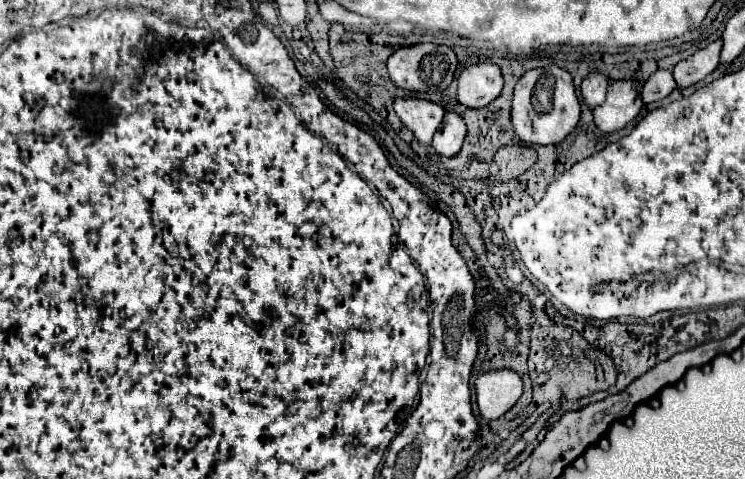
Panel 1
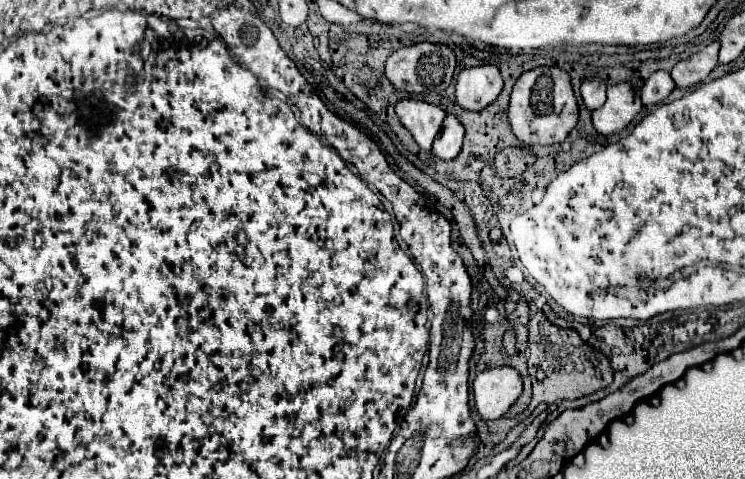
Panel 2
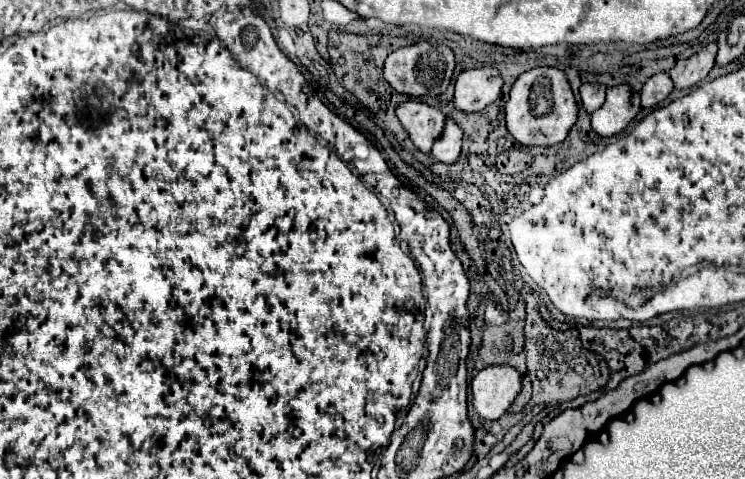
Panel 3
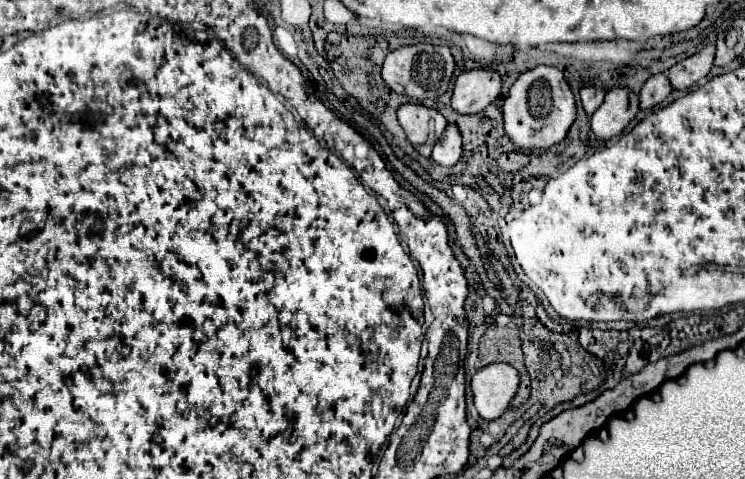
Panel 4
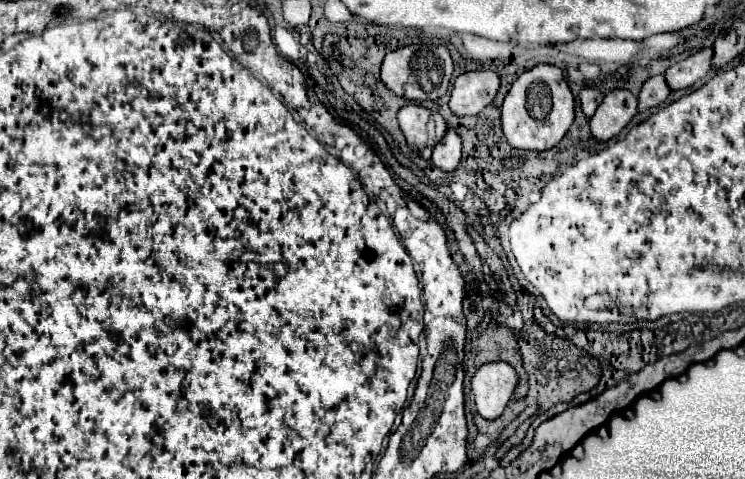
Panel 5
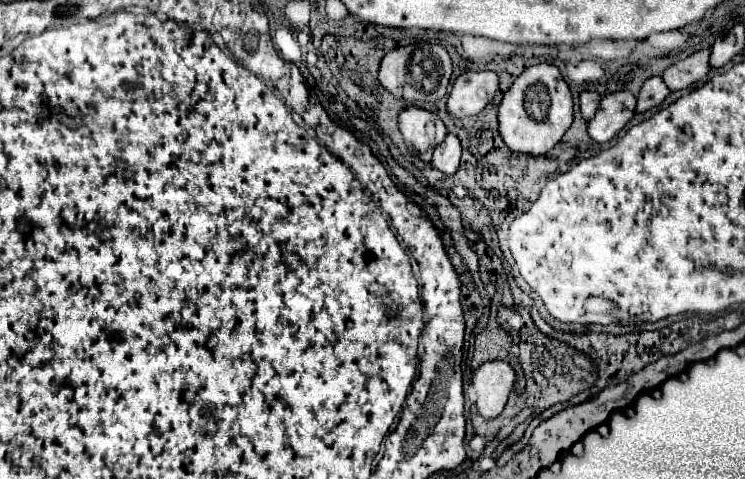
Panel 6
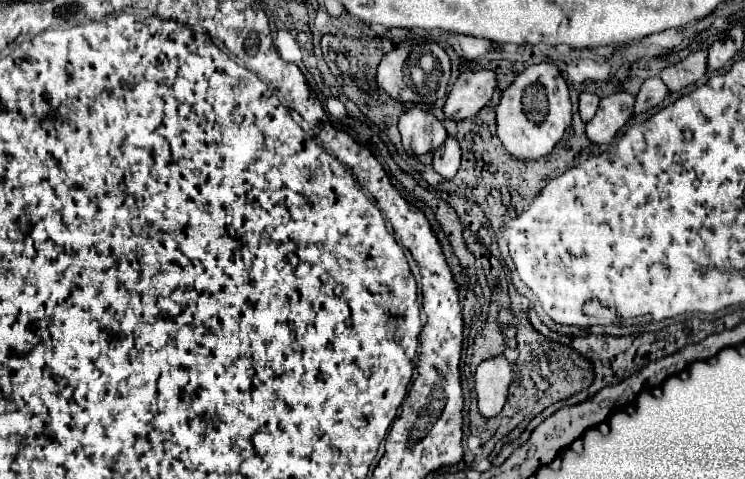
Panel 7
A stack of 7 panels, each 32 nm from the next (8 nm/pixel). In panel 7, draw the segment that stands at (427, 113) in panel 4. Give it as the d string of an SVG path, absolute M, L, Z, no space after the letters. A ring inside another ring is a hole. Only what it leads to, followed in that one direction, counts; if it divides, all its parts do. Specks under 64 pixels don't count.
M412 108L400 116L398 130L402 134L404 150L424 166L432 164L434 152L448 138L442 122L418 108Z

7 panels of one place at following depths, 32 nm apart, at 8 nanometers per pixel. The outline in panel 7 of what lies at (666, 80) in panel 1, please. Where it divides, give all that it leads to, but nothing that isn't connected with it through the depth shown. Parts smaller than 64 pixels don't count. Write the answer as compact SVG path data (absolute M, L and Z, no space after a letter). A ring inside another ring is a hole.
M654 76L654 78L648 78L642 86L640 86L640 92L636 96L636 104L634 104L634 114L642 114L654 106L658 106L664 96L666 96L668 88L664 86L664 82Z

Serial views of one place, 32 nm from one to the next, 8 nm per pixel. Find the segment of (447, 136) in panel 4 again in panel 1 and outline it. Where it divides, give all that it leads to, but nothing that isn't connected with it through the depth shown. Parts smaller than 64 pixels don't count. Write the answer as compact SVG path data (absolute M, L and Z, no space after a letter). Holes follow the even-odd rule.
M446 112L446 116L442 120L442 126L436 132L434 142L432 142L436 154L446 156L446 158L456 156L462 148L464 134L466 134L466 126L464 126L462 118L456 112Z

